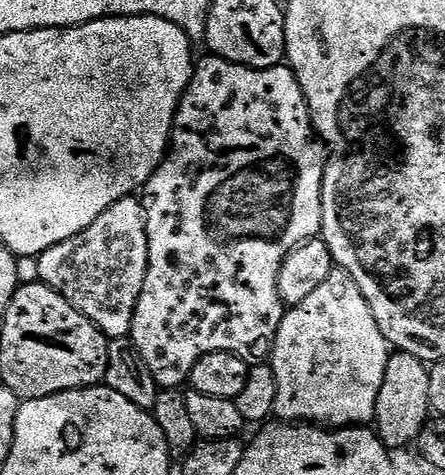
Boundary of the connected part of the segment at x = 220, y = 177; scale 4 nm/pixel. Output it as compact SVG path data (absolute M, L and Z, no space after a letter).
M210 54L204 55L203 61L194 65L191 80L187 84L187 89L183 91L183 96L179 99L179 108L175 111L175 122L171 126L171 142L167 149L167 155L163 157L163 161L159 164L159 169L151 175L151 179L145 185L146 199L149 201L147 208L147 241L149 242L149 262L147 263L147 273L145 274L145 286L141 286L141 298L137 298L137 310L133 314L133 326L129 339L137 346L137 350L141 354L141 358L145 358L145 366L149 366L149 374L153 374L153 378L163 390L179 390L191 379L191 371L193 366L197 366L197 362L201 362L201 358L205 358L205 354L217 354L218 352L232 352L241 357L242 360L248 362L263 362L270 357L273 346L275 345L275 335L283 321L285 305L281 294L279 293L279 271L285 262L285 258L299 244L305 243L307 240L314 240L322 233L323 230L323 169L327 163L328 151L326 147L317 139L317 133L311 122L311 111L307 108L305 102L305 94L301 90L301 86L297 82L297 78L291 72L290 67L280 66L278 68L246 68L240 64L234 64L228 60L221 59L220 56Z

